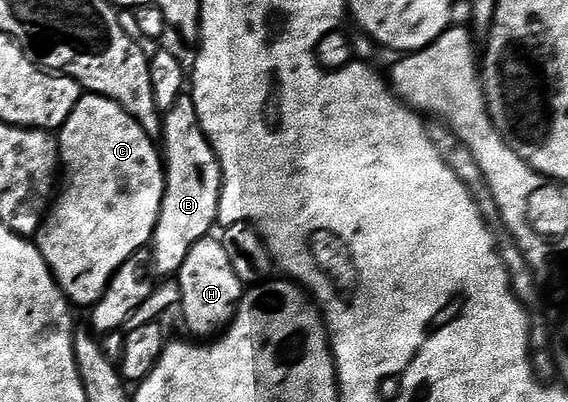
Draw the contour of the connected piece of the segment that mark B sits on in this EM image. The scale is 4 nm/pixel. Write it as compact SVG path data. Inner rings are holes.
M181 95L162 117L162 160L164 162L164 198L150 242L151 268L161 278L176 275L194 243L217 228L220 188L224 176L216 153L202 131L198 111L191 96Z

